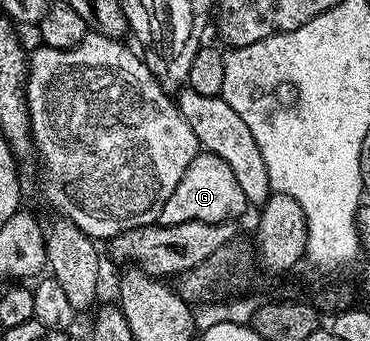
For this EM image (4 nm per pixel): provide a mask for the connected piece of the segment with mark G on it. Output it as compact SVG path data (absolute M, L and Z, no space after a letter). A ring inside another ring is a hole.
M197 152L194 160L190 160L190 168L182 172L182 180L178 180L178 188L170 192L170 200L162 204L159 225L173 226L190 220L199 222L226 222L240 220L250 207L238 180L234 180L234 171L222 156L214 156L207 152Z

